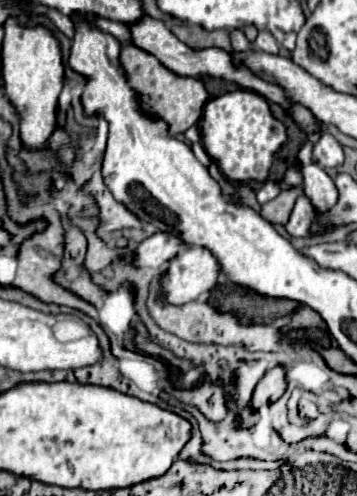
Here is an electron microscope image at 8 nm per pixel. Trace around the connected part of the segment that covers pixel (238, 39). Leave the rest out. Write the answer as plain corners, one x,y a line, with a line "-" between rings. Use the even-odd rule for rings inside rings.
230,30
230,42
232,42
232,48
234,48
236,52
254,50
254,46
248,42
248,38
242,34
242,30

